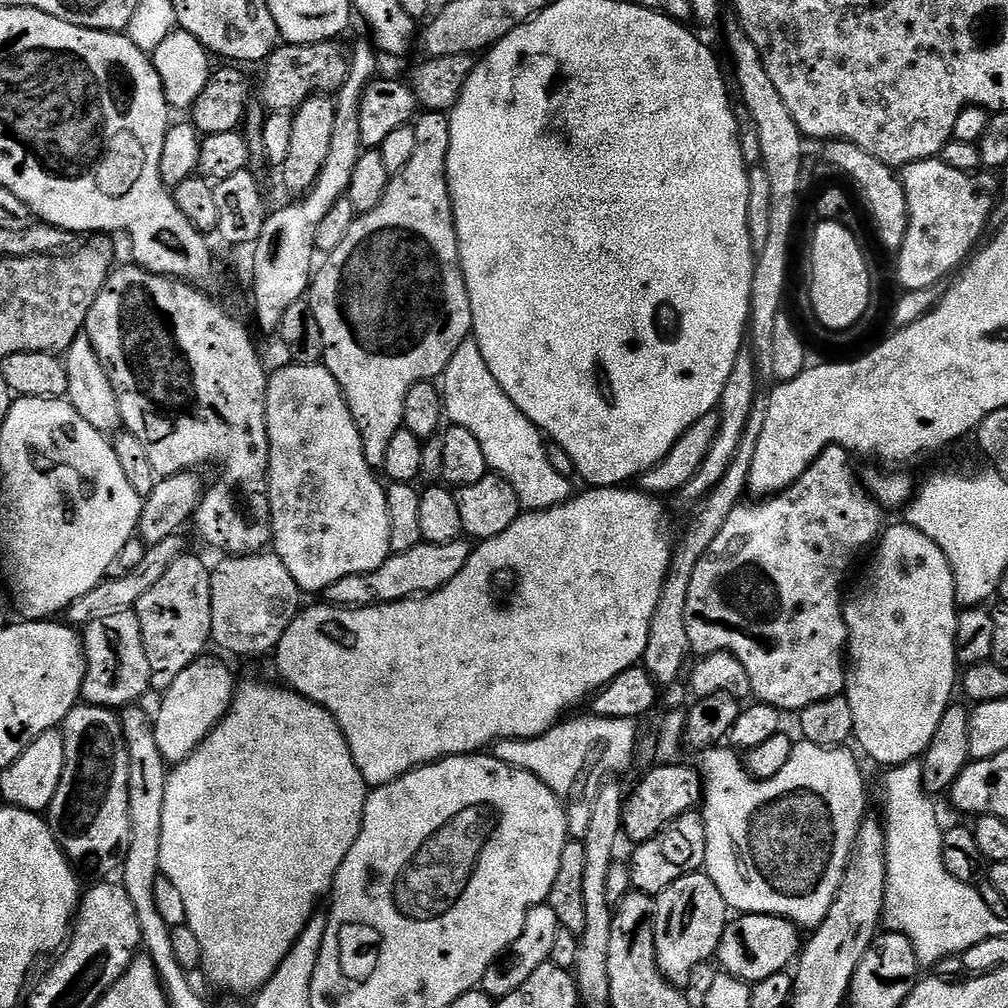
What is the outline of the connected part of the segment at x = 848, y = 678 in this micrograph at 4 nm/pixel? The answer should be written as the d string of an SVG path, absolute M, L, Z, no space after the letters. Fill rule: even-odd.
M906 522L885 527L878 543L875 545L876 557L872 560L872 569L868 572L868 580L860 584L860 589L844 601L844 621L848 631L848 647L846 649L847 664L845 671L844 695L850 702L851 714L854 717L855 730L853 737L859 742L861 748L883 766L895 766L906 761L917 759L928 748L930 739L937 730L939 719L953 701L954 686L958 684L958 665L956 663L956 617L958 615L958 601L956 599L956 583L950 562L946 562L946 554L938 550L926 534L917 528L912 528Z

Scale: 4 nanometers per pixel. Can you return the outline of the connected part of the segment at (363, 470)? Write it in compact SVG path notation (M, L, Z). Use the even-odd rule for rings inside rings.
M288 362L285 368L274 371L268 378L268 397L266 398L266 426L268 427L268 497L270 498L270 514L272 515L272 543L276 556L286 562L286 570L294 574L294 582L305 593L320 592L331 588L338 578L346 578L350 574L373 572L386 562L393 550L390 546L390 510L386 510L386 488L376 481L377 473L366 462L366 454L362 454L362 438L358 434L358 426L348 409L346 398L330 370L319 364L298 364Z

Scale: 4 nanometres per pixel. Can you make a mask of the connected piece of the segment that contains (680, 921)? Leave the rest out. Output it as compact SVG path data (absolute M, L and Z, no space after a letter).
M703 871L691 872L688 876L678 878L666 890L656 897L656 961L658 970L669 982L677 986L692 976L692 971L699 964L704 964L715 957L718 946L722 942L724 927L730 919L730 909L722 894L718 894L718 886Z

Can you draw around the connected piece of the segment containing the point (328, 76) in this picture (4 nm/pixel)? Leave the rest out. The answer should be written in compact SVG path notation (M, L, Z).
M336 42L305 45L285 43L268 57L263 68L264 81L260 84L263 107L269 113L291 113L311 96L335 93L346 78L348 61L345 49L343 52Z

